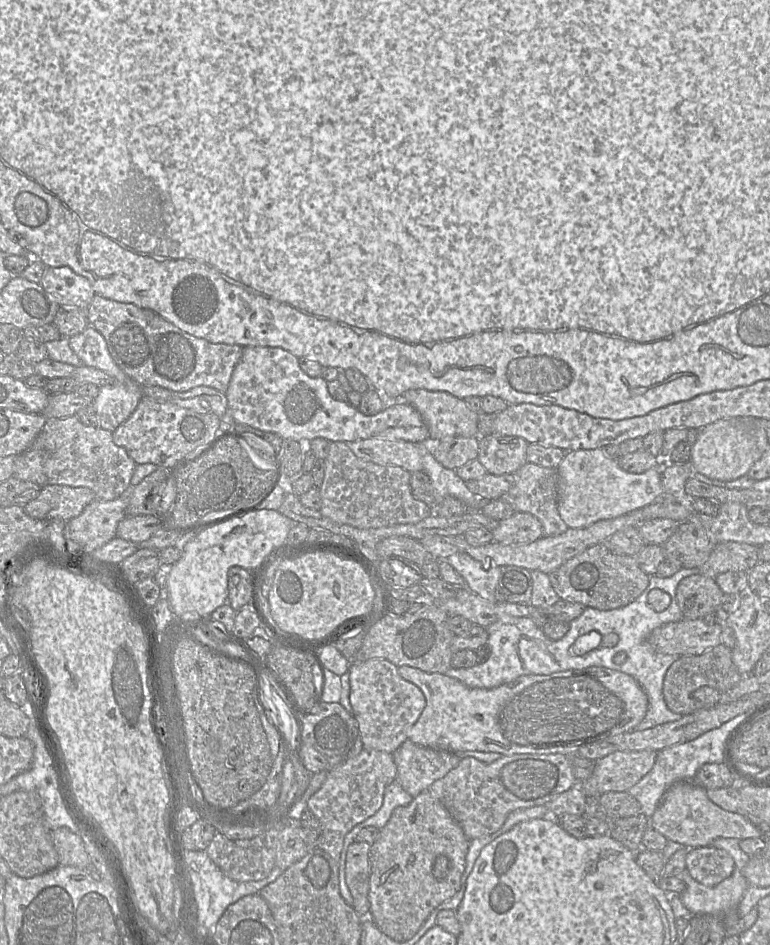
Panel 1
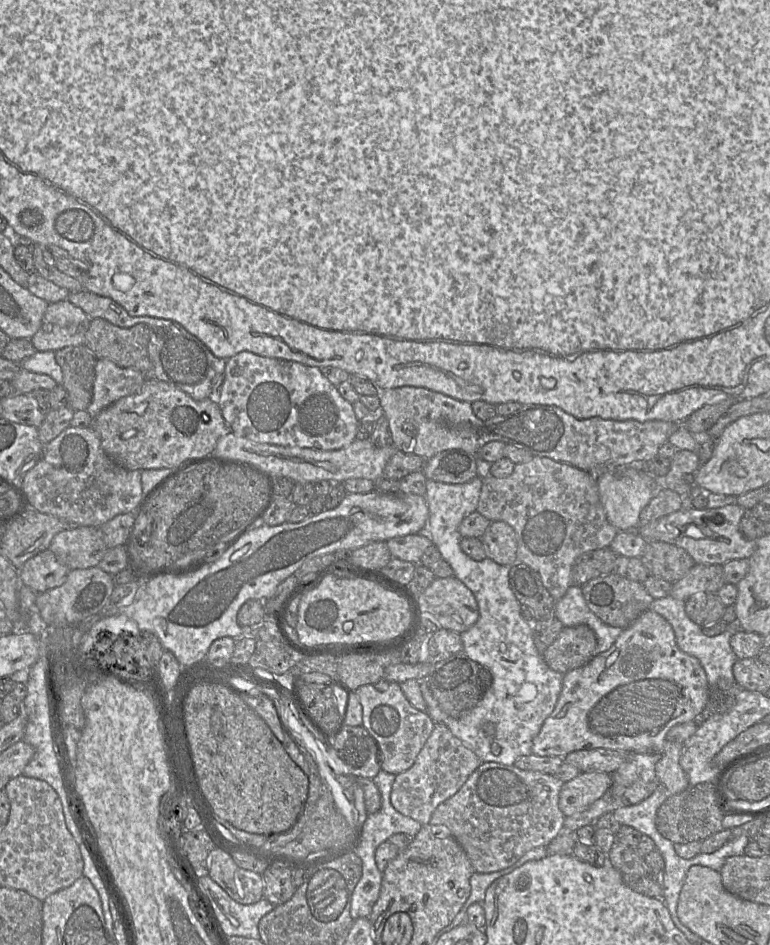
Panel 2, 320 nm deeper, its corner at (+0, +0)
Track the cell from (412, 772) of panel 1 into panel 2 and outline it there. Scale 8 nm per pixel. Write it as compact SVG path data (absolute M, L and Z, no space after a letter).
M435 723L432 734L413 766L396 775L391 792L391 803L400 813L421 825L430 823L435 809L455 795L469 776L481 765L479 757L443 723Z

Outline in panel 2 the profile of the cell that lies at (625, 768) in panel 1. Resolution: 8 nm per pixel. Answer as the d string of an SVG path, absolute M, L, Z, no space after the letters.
M583 772L565 782L559 794L559 808L565 817L575 815L600 799L611 787L611 774Z

